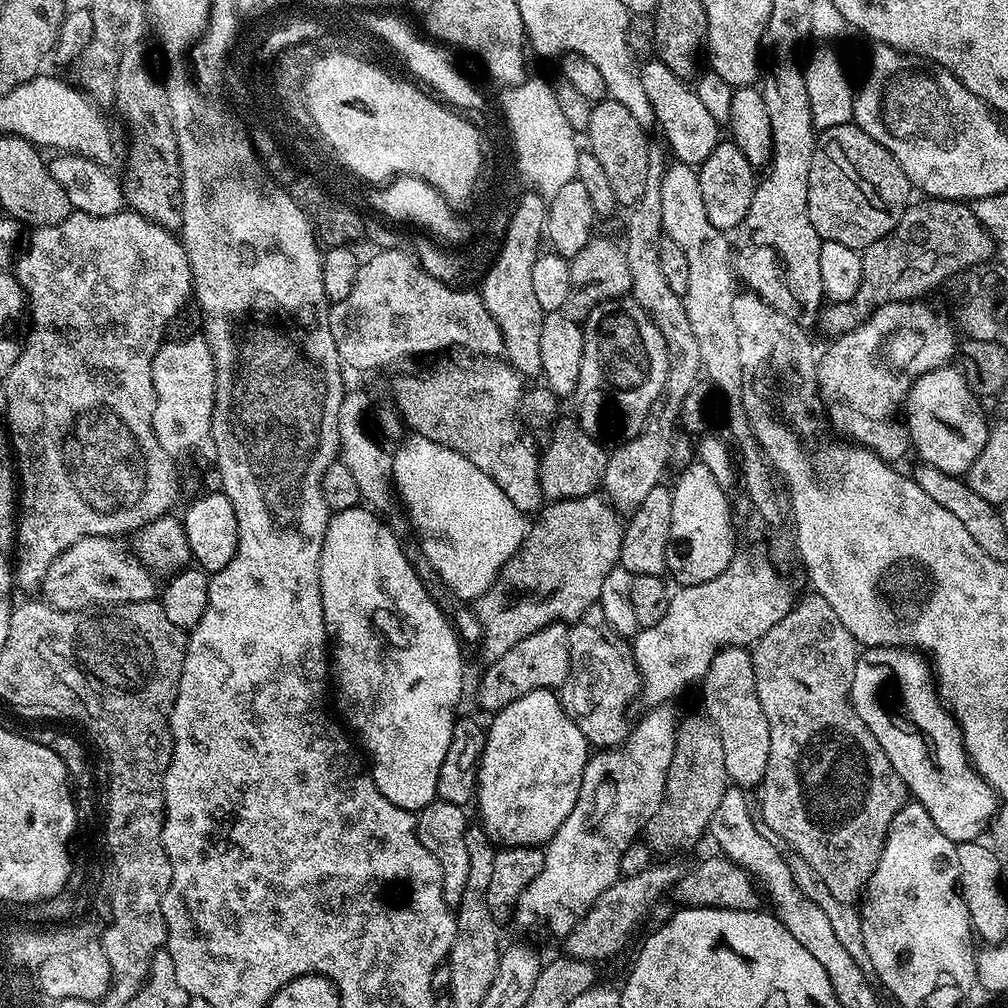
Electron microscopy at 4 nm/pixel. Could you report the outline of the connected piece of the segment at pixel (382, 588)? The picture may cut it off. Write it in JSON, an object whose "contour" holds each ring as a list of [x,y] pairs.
{"contour":[[[364,506],[332,512],[326,526],[326,538],[322,542],[320,589],[322,590],[324,624],[328,627],[330,637],[330,676],[334,681],[334,708],[337,713],[340,711],[344,715],[345,722],[360,735],[365,750],[372,755],[372,764],[370,760],[372,780],[378,786],[381,794],[390,798],[390,802],[394,802],[394,806],[402,806],[408,812],[416,814],[421,808],[425,808],[431,800],[437,799],[438,766],[442,766],[442,758],[446,758],[446,750],[450,746],[452,726],[458,719],[456,707],[459,706],[460,695],[464,692],[464,656],[460,653],[462,641],[453,621],[449,617],[447,620],[443,610],[432,601],[427,586],[420,581],[422,576],[417,571],[417,565],[413,561],[408,561],[408,556],[404,553],[399,538],[375,515],[379,516],[375,511]]]}

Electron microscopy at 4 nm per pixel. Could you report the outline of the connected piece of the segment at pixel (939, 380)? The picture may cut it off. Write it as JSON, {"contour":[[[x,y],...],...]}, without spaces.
{"contour":[[[952,367],[930,370],[912,384],[906,397],[906,427],[911,447],[923,463],[938,466],[938,470],[951,476],[963,477],[974,458],[982,454],[982,446],[986,446],[990,420],[984,417],[981,401],[968,385],[967,375]]]}

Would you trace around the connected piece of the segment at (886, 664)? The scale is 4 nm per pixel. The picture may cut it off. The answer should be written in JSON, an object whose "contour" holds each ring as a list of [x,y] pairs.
{"contour":[[[865,647],[856,657],[851,698],[858,718],[870,726],[870,734],[874,734],[874,738],[878,738],[878,746],[886,750],[886,758],[890,758],[894,770],[898,770],[915,803],[923,806],[926,814],[934,818],[934,826],[938,826],[938,830],[942,830],[942,834],[946,834],[946,838],[956,845],[967,840],[980,840],[986,832],[986,825],[995,817],[998,797],[973,768],[968,751],[964,749],[960,727],[936,691],[931,663],[911,648]]]}

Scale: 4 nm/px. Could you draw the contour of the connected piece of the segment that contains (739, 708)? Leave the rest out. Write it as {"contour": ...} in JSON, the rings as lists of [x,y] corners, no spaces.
{"contour":[[[744,646],[721,648],[714,654],[706,674],[702,678],[704,684],[703,715],[712,721],[718,730],[718,738],[722,740],[722,755],[726,761],[726,774],[735,787],[745,790],[759,789],[764,783],[766,762],[770,762],[770,726],[766,726],[766,714],[762,714],[762,706],[756,697],[754,682],[754,662],[751,651]]]}

